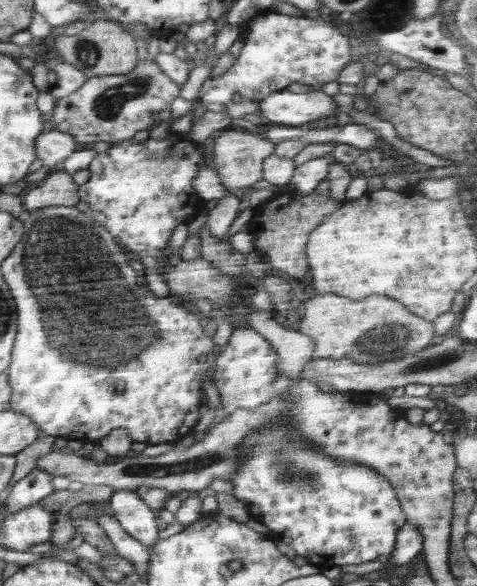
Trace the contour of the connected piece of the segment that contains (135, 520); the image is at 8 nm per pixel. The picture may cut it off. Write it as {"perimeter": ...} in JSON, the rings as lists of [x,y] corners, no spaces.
{"perimeter":[[[114,490],[109,499],[114,519],[133,539],[152,547],[159,531],[155,527],[155,513],[134,490]]]}

